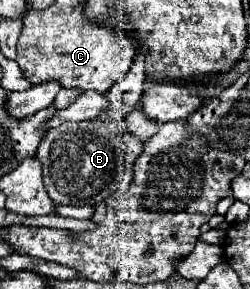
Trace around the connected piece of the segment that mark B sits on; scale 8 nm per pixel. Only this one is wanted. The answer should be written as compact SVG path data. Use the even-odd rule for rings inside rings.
M79 121L79 123L63 123L55 129L49 129L49 133L41 139L37 147L37 159L43 165L43 179L45 189L49 191L49 197L57 205L95 205L99 201L105 201L109 195L115 193L117 177L119 173L131 165L137 155L143 151L143 143L137 143L135 137L121 133L123 121L109 121L109 123L97 123L97 121Z

